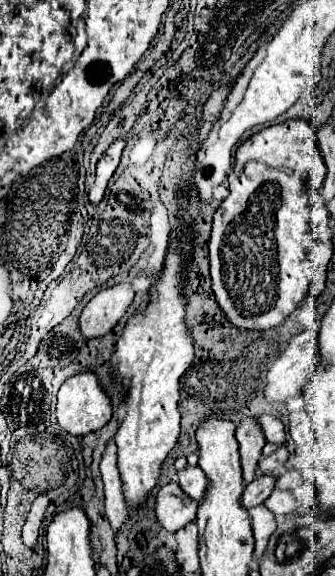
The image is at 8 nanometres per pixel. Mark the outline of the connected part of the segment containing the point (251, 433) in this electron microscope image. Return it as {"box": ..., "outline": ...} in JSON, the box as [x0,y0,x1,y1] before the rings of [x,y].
{"box":[236,417,266,483],"outline":[[[246,417],[240,427],[236,429],[236,439],[240,443],[240,457],[242,457],[242,469],[244,479],[250,483],[256,477],[258,459],[262,455],[262,447],[266,445],[264,433],[260,429],[260,423],[256,417]]]}

